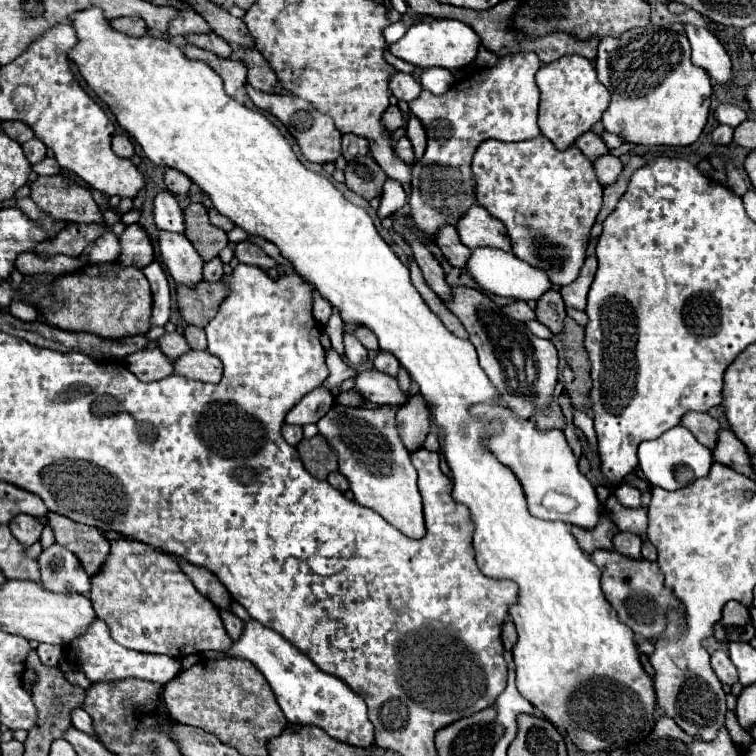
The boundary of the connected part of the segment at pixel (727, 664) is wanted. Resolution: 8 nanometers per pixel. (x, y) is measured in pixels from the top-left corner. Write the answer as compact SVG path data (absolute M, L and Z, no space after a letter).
M716 650L712 654L712 670L716 672L716 676L724 682L724 684L734 684L736 682L736 666L732 664L732 660L728 658L728 654L724 650Z

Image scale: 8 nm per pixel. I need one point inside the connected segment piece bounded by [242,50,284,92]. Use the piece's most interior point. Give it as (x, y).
(260, 75)

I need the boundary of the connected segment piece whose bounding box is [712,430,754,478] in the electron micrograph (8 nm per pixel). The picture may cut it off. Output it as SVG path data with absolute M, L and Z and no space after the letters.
M718 430L718 438L716 438L716 446L714 446L714 460L748 476L754 478L754 472L750 468L750 460L748 460L748 452L744 448L744 444L734 436L732 430Z

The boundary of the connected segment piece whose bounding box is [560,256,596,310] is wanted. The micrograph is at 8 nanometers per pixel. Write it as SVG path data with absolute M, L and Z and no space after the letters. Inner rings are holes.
M588 256L578 278L572 284L560 288L566 308L576 308L576 310L586 308L586 296L588 296L592 280L594 280L594 274L596 274L596 256Z

